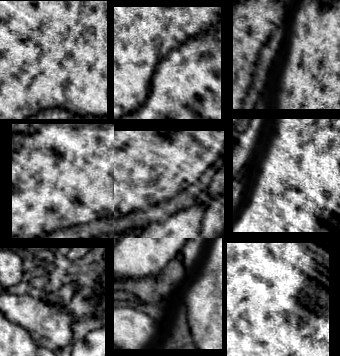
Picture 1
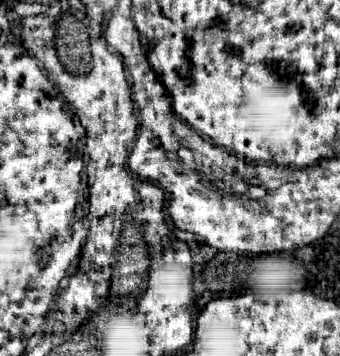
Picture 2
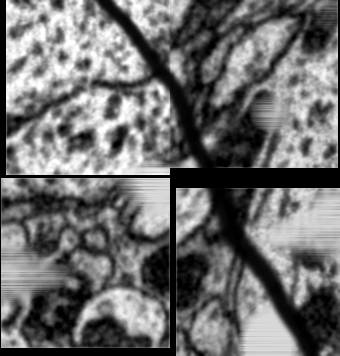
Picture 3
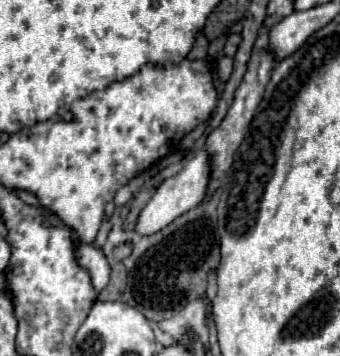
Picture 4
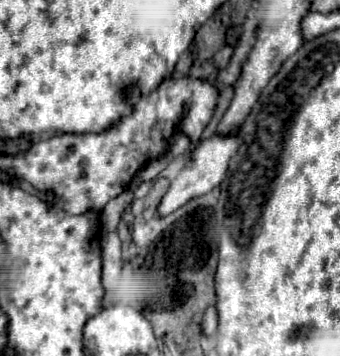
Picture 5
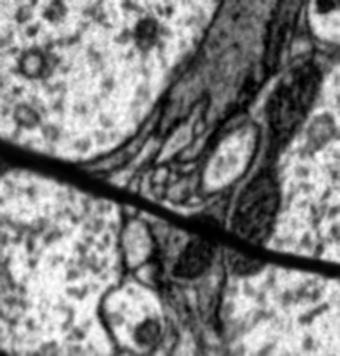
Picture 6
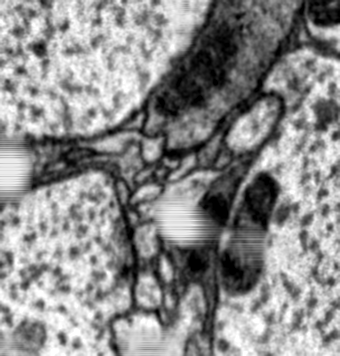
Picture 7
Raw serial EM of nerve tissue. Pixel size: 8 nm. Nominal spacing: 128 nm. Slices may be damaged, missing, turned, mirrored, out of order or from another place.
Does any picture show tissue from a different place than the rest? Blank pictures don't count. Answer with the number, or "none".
2

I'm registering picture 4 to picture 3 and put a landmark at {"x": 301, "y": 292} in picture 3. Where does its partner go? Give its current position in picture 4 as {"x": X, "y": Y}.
{"x": 315, "y": 271}

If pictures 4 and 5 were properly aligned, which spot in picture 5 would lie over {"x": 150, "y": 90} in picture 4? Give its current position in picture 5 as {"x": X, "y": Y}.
{"x": 150, "y": 92}

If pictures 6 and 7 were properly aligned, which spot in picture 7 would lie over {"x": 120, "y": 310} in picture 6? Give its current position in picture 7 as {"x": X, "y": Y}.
{"x": 117, "y": 334}

